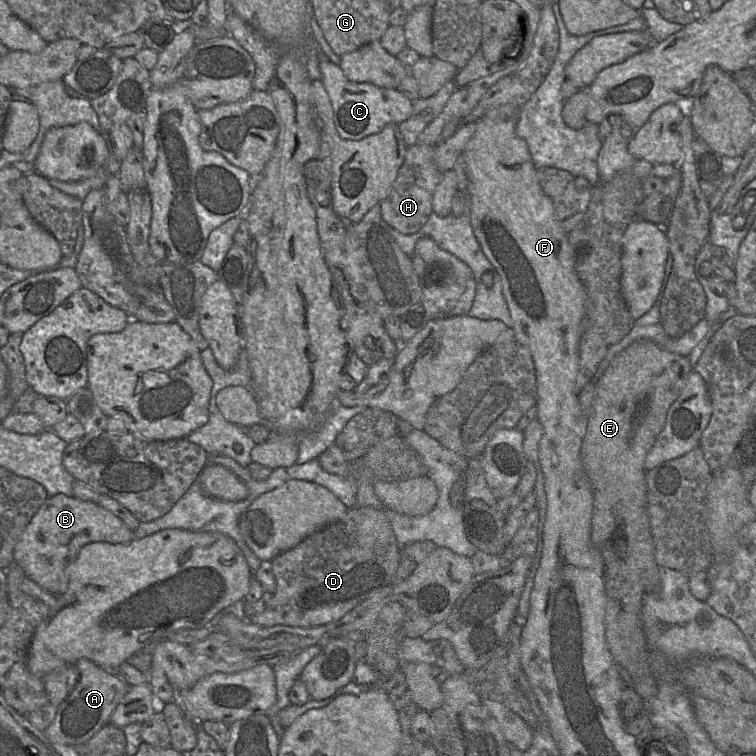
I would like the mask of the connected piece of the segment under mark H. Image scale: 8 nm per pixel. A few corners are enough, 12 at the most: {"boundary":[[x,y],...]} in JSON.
{"boundary":[[434,145],[408,147],[382,221],[418,232],[442,174]]}

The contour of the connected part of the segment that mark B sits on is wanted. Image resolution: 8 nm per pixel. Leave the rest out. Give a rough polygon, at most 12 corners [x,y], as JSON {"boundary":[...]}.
{"boundary":[[46,499],[21,534],[13,564],[63,594],[82,547],[128,543],[133,531],[102,506]]}

